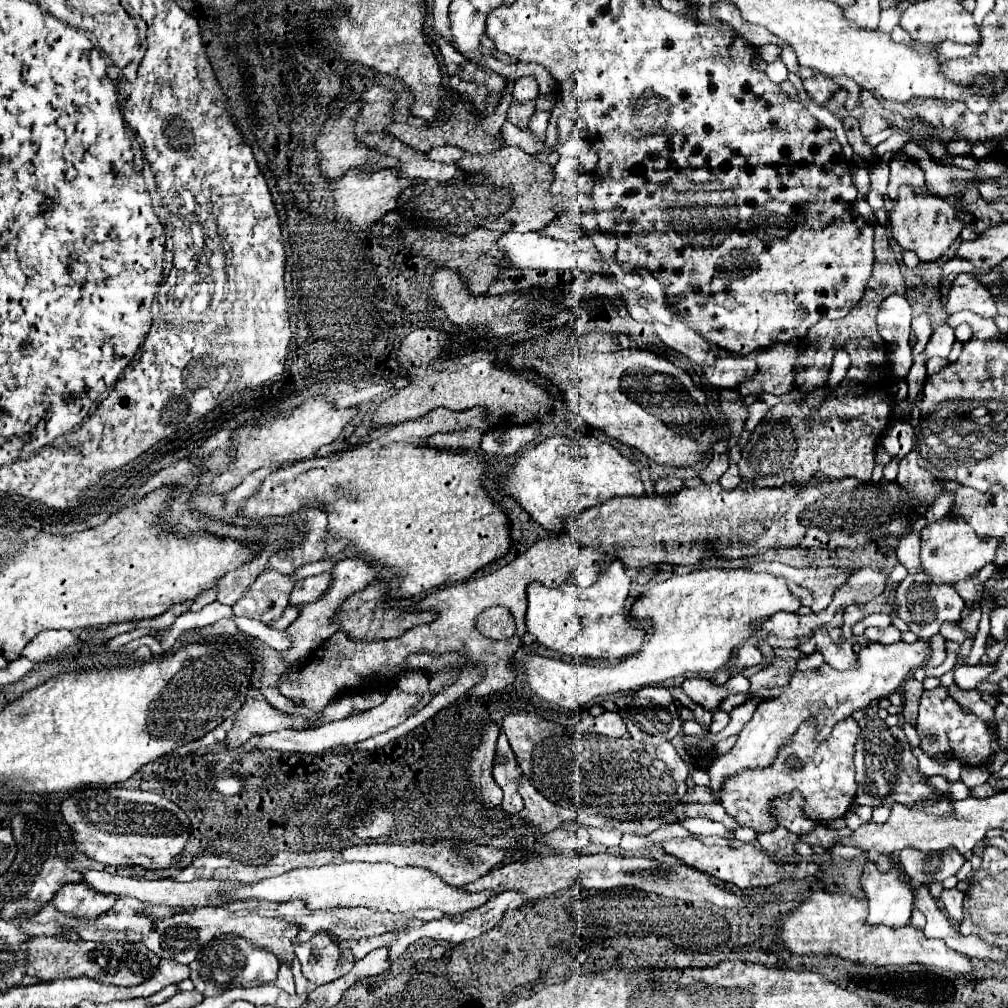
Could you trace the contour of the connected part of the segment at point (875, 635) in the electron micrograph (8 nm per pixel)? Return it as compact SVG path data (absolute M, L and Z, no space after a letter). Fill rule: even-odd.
M887 626L887 628L867 628L865 634L871 640L879 640L883 644L891 644L891 642L899 642L901 640L901 632L895 626Z

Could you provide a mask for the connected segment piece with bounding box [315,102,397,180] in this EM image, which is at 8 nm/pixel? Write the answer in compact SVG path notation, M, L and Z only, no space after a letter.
M351 104L347 108L341 110L341 114L337 116L331 116L325 124L323 124L323 130L317 134L315 138L315 152L317 152L317 160L319 160L319 170L321 170L321 176L325 178L339 178L343 174L347 174L349 170L353 168L359 168L361 172L371 172L371 168L397 168L397 160L391 158L391 156L381 156L369 148L365 148L363 144L359 144L353 136L353 120L359 112L359 104Z

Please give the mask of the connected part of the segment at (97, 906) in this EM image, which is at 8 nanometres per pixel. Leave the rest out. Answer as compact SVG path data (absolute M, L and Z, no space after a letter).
M67 884L55 894L51 904L65 916L95 922L103 912L113 908L115 900L117 896L99 894L85 884Z

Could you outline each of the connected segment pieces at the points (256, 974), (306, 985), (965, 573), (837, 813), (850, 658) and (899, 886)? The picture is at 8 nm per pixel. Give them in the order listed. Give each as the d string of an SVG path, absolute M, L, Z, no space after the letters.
M221 936L207 944L197 958L189 964L191 968L191 982L195 984L195 990L201 992L203 996L217 996L223 994L225 990L237 988L237 986L259 986L265 982L273 982L279 970L279 960L267 952L267 950L257 950L253 948L247 940L239 936Z
M293 960L293 964L291 964L291 970L293 970L293 976L295 976L297 994L309 994L309 992L313 992L313 990L315 990L315 984L303 976L299 960Z
M947 516L941 522L933 522L929 526L929 536L921 540L921 570L931 576L931 584L953 584L961 578L975 576L977 570L981 570L985 564L989 564L995 556L995 548L997 548L997 540L985 542L985 540L977 538L971 530L967 530L967 524L963 520L951 520Z
M853 718L841 720L823 742L815 740L815 728L811 722L803 724L793 736L793 742L779 750L779 756L771 768L747 770L723 784L723 808L727 810L727 814L735 816L741 826L749 826L755 832L773 832L779 826L779 820L771 808L773 800L799 790L805 798L805 818L813 822L831 822L843 818L851 808L857 792L853 766L857 738L859 724Z
M821 630L819 634L815 634L815 642L817 642L817 648L821 650L821 654L829 666L839 668L839 670L847 670L855 664L855 652L853 652L849 640L835 644L829 638L829 634Z
M873 862L865 864L861 878L863 898L869 904L865 924L883 924L891 928L903 928L909 924L913 910L913 890L897 878L899 874L895 870L879 872Z

